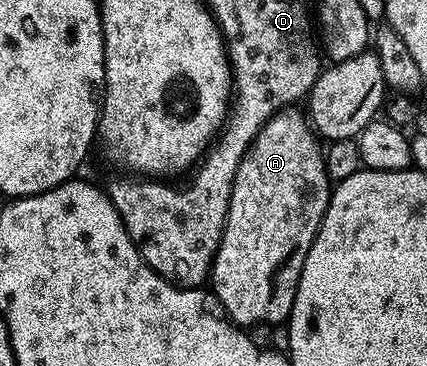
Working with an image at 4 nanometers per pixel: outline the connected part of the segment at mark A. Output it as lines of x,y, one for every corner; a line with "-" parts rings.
285,109
277,113
270,121
266,121
266,125
258,133
258,137
254,137
254,141
248,146
248,152
242,157
242,161
236,170
234,185
232,186
232,196
230,197
230,205
228,206
228,216
224,222
224,232
220,238
216,256
212,259
212,270
210,272
211,294
214,296
217,304
220,302
224,306
222,308
223,314
241,329
251,329
258,323
280,325
291,315
294,297
296,296
296,286
300,280
302,265
306,261
306,253
310,253
310,245
318,233
320,222
328,208
330,180
328,178
328,170
324,167
325,152
322,150
321,140
318,138
316,132
312,130
311,123
308,122
307,114
303,110
296,110
300,109

